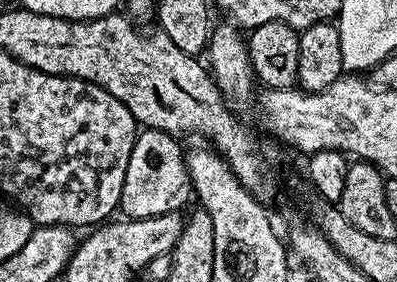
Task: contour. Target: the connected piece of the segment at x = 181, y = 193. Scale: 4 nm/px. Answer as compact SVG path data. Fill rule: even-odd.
M142 129L134 136L132 145L132 157L128 157L128 173L124 173L124 189L122 190L122 202L120 211L127 220L158 217L160 214L181 212L183 206L192 199L190 186L190 174L186 168L186 155L177 138L163 131Z

